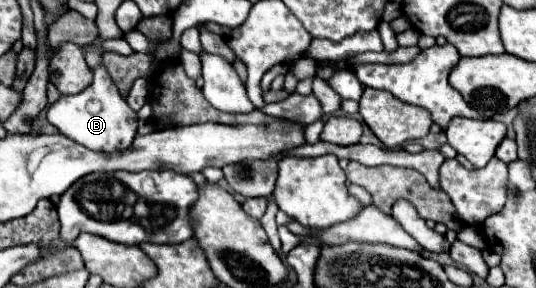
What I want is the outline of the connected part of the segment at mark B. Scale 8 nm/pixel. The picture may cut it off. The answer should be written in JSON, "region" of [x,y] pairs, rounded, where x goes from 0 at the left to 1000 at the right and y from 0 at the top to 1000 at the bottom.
{"region":[[[192,229],[174,243],[174,281],[166,306],[174,313],[174,326],[116,330],[99,368],[91,368],[88,417],[114,465],[136,479],[166,521],[215,528],[241,514],[248,500],[248,479],[256,472],[256,389],[244,382],[233,340],[222,333],[222,313],[215,306]]]}

